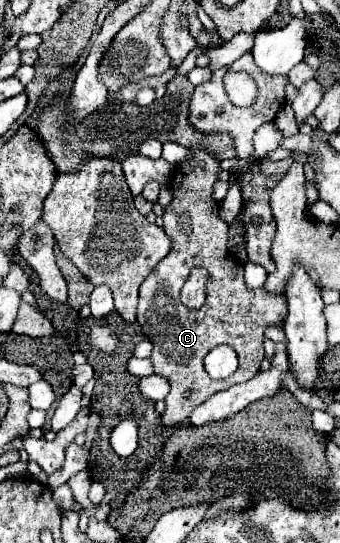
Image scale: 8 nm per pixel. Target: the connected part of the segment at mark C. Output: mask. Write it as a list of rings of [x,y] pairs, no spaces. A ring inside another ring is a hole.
[[[190,148],[190,158],[188,162],[180,162],[174,168],[172,174],[172,202],[164,208],[164,232],[168,234],[168,238],[172,240],[172,250],[168,252],[168,256],[162,258],[162,262],[156,264],[154,270],[150,270],[150,274],[144,278],[144,282],[140,284],[140,300],[138,300],[138,324],[142,326],[142,332],[150,338],[150,342],[154,344],[152,350],[152,364],[154,364],[154,374],[164,376],[170,382],[170,392],[166,396],[166,412],[162,414],[162,422],[166,426],[178,426],[182,422],[188,420],[190,412],[206,402],[212,394],[220,392],[220,390],[228,390],[234,384],[246,382],[252,376],[258,374],[260,370],[260,362],[264,360],[264,330],[268,326],[278,326],[284,324],[284,318],[288,314],[286,308],[286,298],[282,294],[268,294],[264,288],[258,290],[248,290],[244,284],[244,266],[240,264],[240,260],[228,250],[228,224],[218,216],[220,204],[214,200],[212,196],[212,188],[218,180],[220,174],[220,162],[216,158],[212,158],[208,152],[204,150],[196,150]],[[202,266],[208,270],[208,296],[206,296],[206,304],[200,310],[190,310],[180,302],[180,290],[190,274],[192,268]],[[220,344],[228,344],[236,350],[238,354],[238,370],[236,374],[224,378],[224,380],[212,380],[206,370],[204,370],[204,356],[220,346]]]

